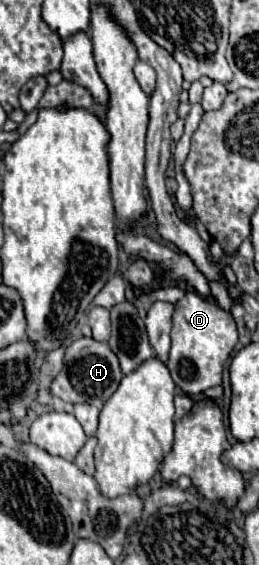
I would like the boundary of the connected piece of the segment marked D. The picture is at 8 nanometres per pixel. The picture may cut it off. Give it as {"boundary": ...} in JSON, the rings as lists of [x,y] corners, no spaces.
{"boundary":[[[187,292],[175,304],[173,330],[171,330],[171,350],[167,368],[175,384],[185,394],[201,394],[207,388],[219,386],[223,378],[223,366],[231,350],[237,344],[237,326],[231,312],[221,310],[213,300],[201,298],[195,292]]]}

